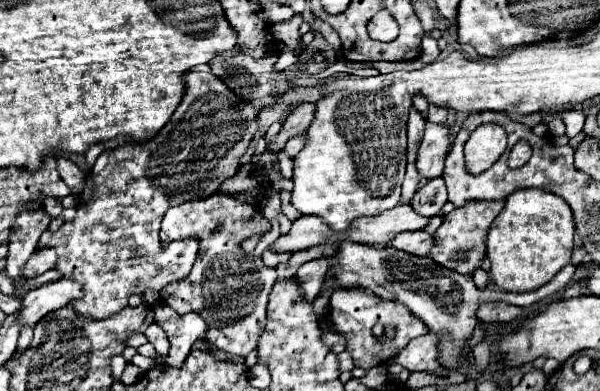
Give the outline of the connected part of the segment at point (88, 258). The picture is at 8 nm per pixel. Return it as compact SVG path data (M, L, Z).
M189 73L185 77L185 97L165 123L165 127L145 145L123 145L111 151L103 151L93 169L87 173L87 191L77 205L77 215L71 223L55 233L45 231L39 239L41 249L57 251L55 269L63 273L63 279L81 283L83 297L73 301L73 309L85 317L101 319L119 313L127 307L131 295L143 295L145 291L161 291L173 281L185 279L191 271L199 239L189 237L181 241L163 243L159 239L159 225L165 209L195 201L197 197L209 197L219 191L221 183L233 177L239 169L239 161L245 155L259 125L259 111L251 101L239 99L219 77L213 73Z

